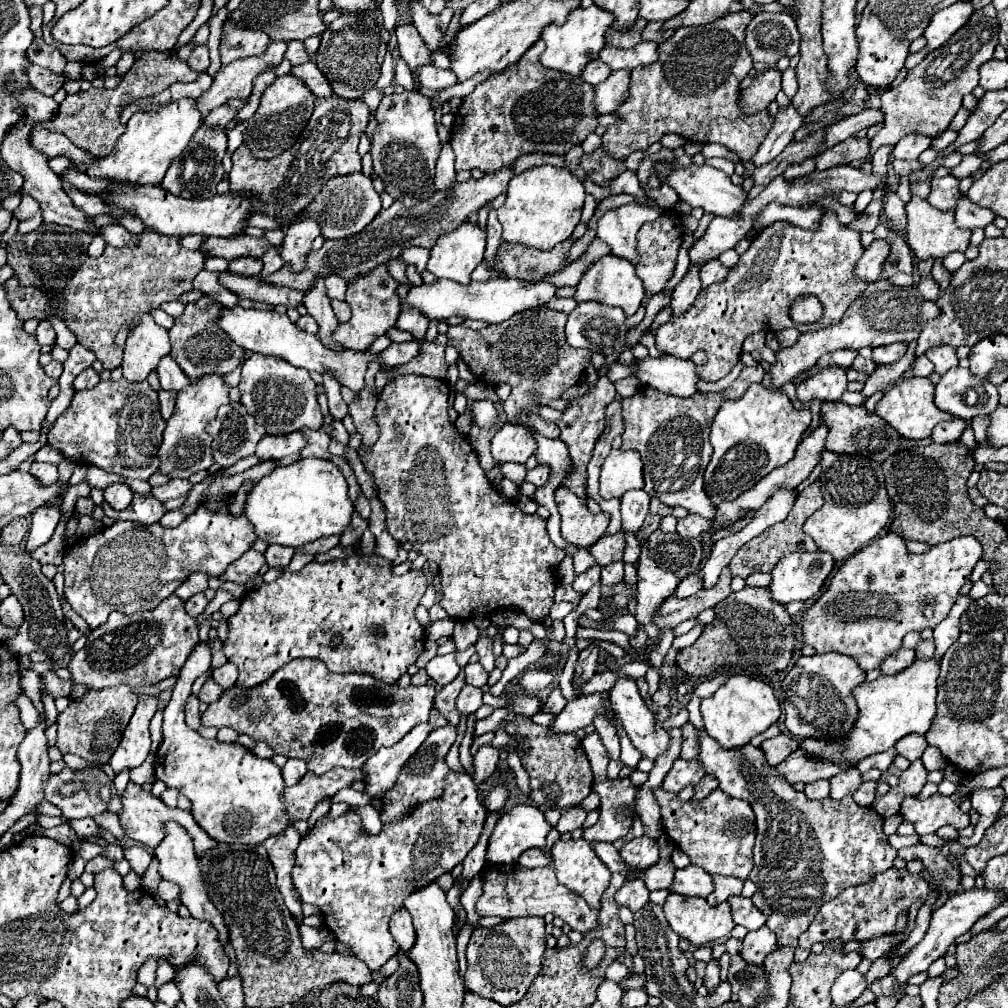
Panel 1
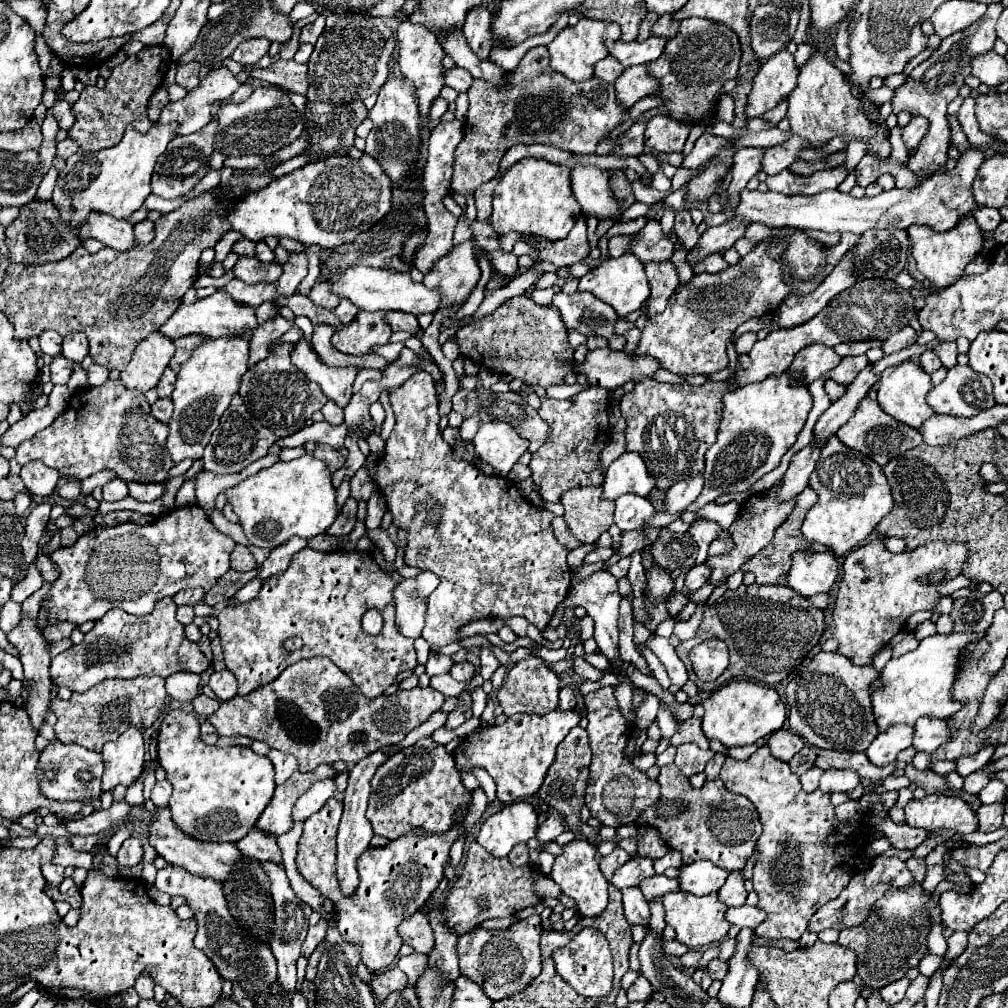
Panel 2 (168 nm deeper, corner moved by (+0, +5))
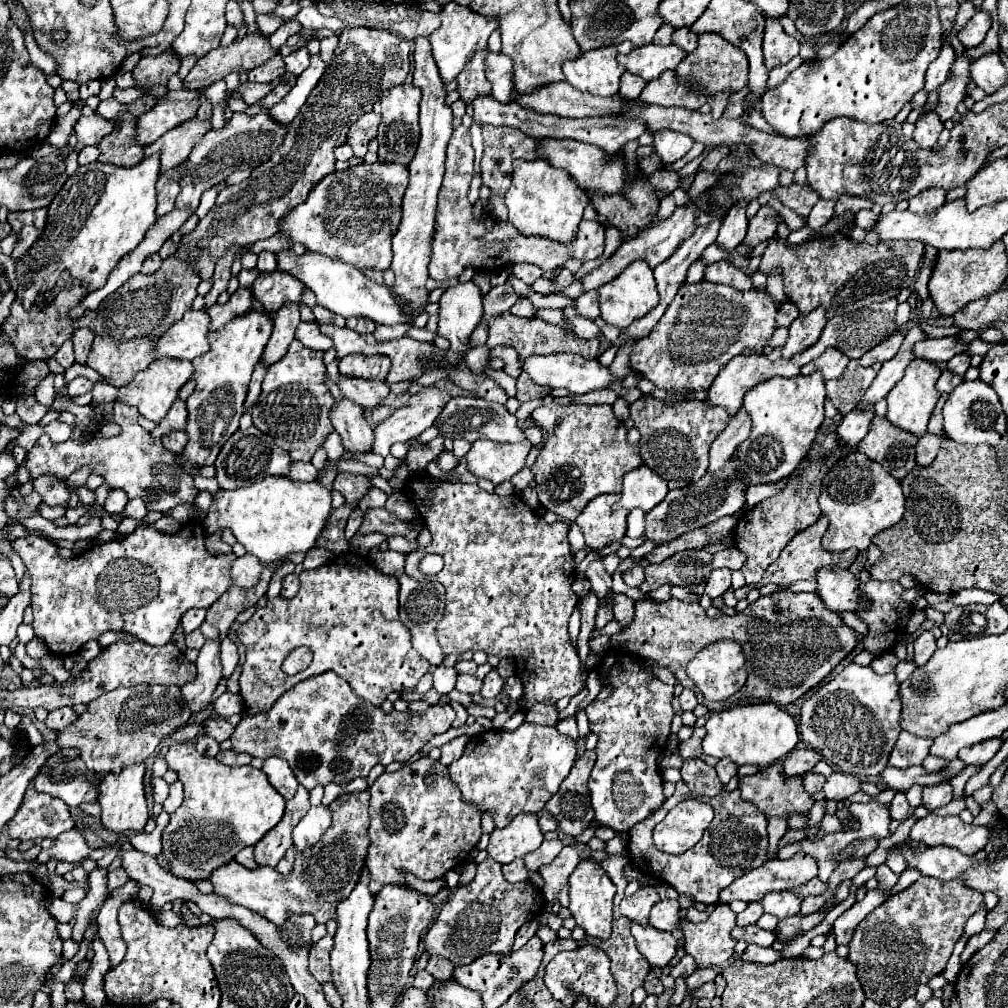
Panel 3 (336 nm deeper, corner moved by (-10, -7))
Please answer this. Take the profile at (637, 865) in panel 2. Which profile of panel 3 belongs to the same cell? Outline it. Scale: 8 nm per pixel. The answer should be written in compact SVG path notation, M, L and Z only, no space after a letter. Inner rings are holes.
M646 885L646 887L640 887L634 895L622 899L620 913L626 915L632 921L640 921L642 925L646 925L648 923L648 913L650 913L650 909L656 901L660 901L656 887Z

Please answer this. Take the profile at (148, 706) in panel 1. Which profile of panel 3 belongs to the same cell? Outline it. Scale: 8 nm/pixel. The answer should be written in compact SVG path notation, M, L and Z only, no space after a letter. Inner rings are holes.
M146 763L126 765L120 773L108 773L98 789L98 803L102 805L102 825L124 833L124 831L142 831L146 821L150 819L148 805L146 805L146 791L144 791L144 775L146 775Z

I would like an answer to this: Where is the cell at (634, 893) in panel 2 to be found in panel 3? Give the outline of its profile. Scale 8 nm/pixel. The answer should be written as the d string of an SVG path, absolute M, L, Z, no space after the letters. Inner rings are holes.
M632 923L632 937L636 939L638 951L648 959L650 965L664 967L676 953L676 939L672 933L654 931L650 925L642 927L640 923Z

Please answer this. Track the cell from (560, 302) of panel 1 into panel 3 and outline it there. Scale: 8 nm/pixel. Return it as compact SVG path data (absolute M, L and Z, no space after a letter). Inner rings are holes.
M528 297L518 299L518 301L510 307L510 311L512 311L514 315L518 315L518 317L534 317L534 315L536 315L536 307L532 305L532 301L530 301Z

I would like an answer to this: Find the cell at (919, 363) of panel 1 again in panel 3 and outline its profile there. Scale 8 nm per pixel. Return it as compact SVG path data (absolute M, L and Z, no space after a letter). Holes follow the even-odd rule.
M944 369L942 375L940 375L940 379L938 379L938 383L936 383L936 387L938 387L940 393L950 393L950 391L952 391L958 383L962 383L962 381L964 381L964 377L954 375L954 373L950 373L948 369Z

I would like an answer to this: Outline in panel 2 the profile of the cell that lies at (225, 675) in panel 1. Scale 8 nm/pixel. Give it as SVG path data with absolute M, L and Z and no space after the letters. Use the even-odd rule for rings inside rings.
M226 669L224 671L214 671L210 675L208 685L216 693L216 697L222 699L222 701L228 701L236 695L236 677L232 673L228 673Z

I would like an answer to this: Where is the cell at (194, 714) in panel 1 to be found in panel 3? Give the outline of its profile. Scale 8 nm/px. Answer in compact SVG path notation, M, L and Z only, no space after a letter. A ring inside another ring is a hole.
M206 641L200 649L200 655L196 659L198 677L182 687L182 697L186 707L192 713L202 713L210 707L212 693L216 691L216 685L222 677L222 663L220 663L220 643L218 641Z

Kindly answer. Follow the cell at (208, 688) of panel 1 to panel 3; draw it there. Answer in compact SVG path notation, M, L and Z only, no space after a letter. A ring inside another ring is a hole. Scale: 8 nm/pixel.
M206 719L204 723L202 723L202 727L204 727L204 733L206 735L210 735L210 737L214 737L216 741L224 741L224 739L228 739L230 735L232 735L232 731L234 731L234 727L226 721L226 719Z

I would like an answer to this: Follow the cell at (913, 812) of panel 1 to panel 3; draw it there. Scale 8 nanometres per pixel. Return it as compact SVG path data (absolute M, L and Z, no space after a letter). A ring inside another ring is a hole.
M928 813L924 819L918 819L912 825L910 837L930 847L946 845L946 847L956 847L964 855L974 855L976 851L984 849L984 845L988 843L990 831L986 825L974 825L974 823L966 825L956 815L940 817Z

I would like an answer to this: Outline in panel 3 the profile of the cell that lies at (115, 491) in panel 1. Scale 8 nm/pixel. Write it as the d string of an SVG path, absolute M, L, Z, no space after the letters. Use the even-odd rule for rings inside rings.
M112 489L110 495L108 495L108 499L106 499L104 509L106 509L108 513L122 513L124 507L126 507L126 501L130 501L130 499L128 499L128 495L126 495L124 491Z

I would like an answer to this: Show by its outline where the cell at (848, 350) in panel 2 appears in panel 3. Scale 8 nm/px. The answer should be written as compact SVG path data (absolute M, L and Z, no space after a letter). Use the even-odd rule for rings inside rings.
M894 333L894 335L888 337L886 341L882 341L880 345L876 345L876 347L870 349L868 353L864 353L864 355L860 357L860 365L874 365L876 361L884 363L884 361L892 359L892 357L898 353L898 349L900 349L902 339L904 339L902 333Z

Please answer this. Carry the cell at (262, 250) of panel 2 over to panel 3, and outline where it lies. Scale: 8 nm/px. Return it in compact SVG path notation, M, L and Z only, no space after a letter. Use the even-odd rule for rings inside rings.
M262 251L258 255L258 267L256 267L260 273L266 273L266 271L274 271L278 269L278 261L276 261L276 255L270 253L270 251Z

